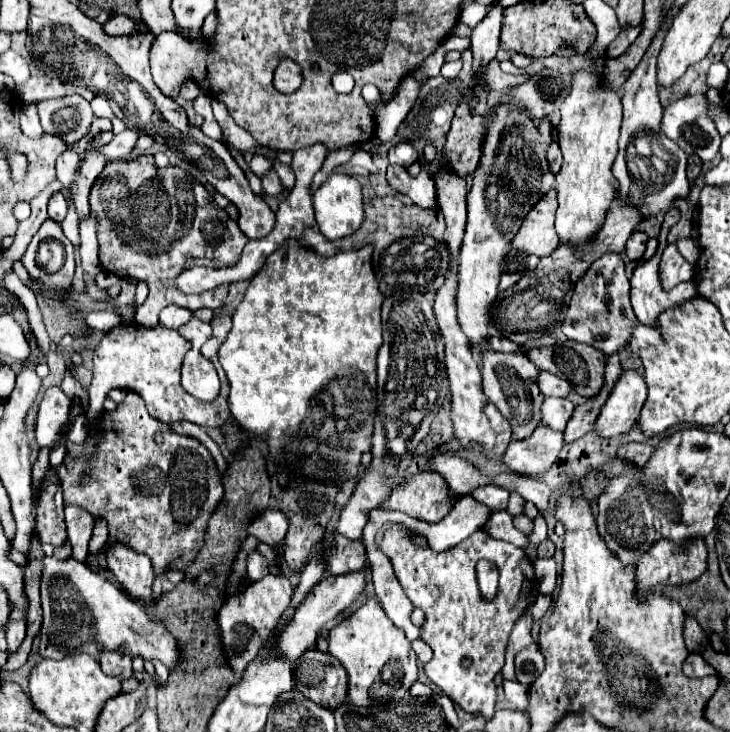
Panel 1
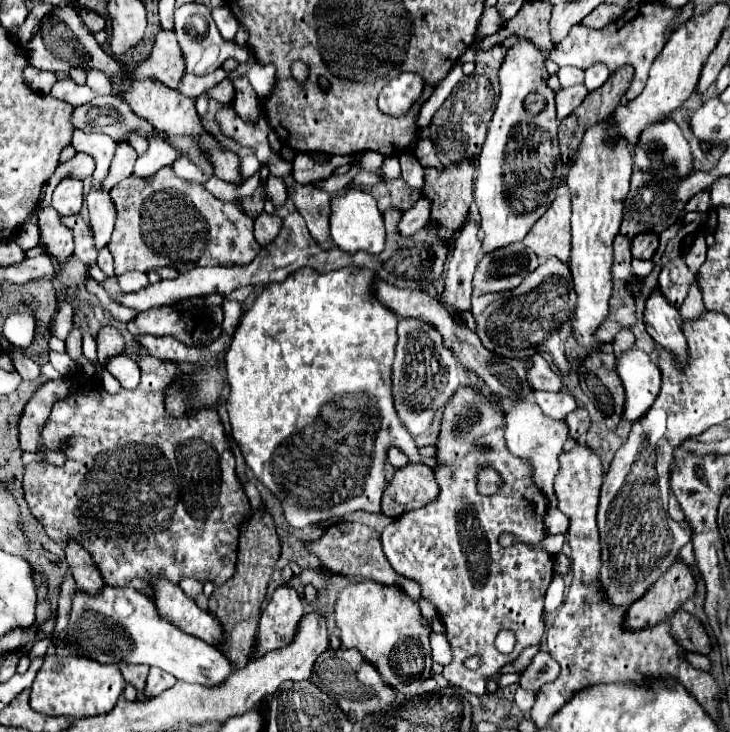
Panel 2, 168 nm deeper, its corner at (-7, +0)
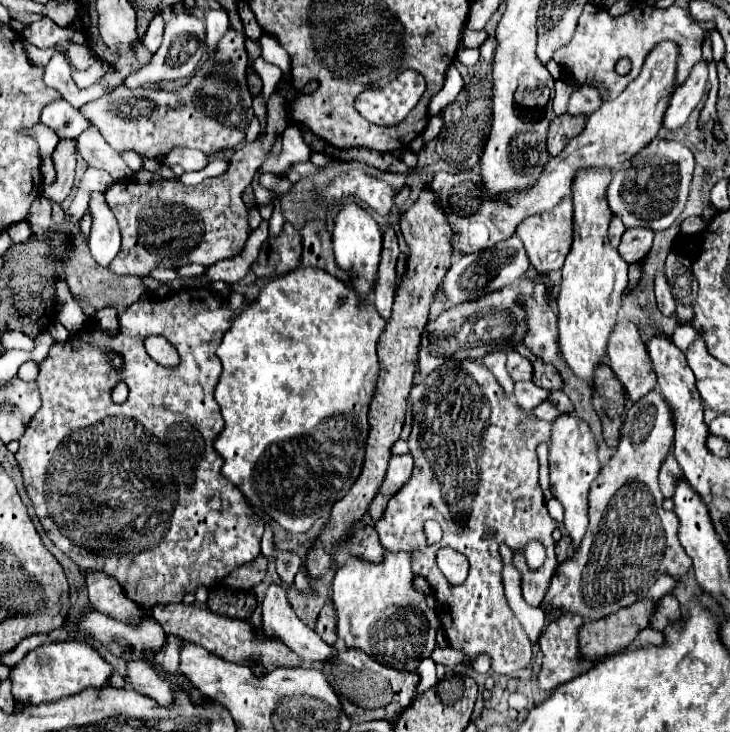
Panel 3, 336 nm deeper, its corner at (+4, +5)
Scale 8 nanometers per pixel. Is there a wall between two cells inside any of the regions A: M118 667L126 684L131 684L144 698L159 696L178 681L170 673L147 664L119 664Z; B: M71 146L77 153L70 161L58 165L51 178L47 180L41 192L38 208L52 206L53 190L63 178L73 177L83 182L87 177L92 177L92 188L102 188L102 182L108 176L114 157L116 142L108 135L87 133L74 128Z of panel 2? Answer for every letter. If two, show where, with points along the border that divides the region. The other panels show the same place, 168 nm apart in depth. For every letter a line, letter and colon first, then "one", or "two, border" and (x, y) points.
A: two, border (150, 666), (146, 681), (141, 695)
B: two, border (77, 152), (86, 152), (93, 158), (95, 167), (92, 176)

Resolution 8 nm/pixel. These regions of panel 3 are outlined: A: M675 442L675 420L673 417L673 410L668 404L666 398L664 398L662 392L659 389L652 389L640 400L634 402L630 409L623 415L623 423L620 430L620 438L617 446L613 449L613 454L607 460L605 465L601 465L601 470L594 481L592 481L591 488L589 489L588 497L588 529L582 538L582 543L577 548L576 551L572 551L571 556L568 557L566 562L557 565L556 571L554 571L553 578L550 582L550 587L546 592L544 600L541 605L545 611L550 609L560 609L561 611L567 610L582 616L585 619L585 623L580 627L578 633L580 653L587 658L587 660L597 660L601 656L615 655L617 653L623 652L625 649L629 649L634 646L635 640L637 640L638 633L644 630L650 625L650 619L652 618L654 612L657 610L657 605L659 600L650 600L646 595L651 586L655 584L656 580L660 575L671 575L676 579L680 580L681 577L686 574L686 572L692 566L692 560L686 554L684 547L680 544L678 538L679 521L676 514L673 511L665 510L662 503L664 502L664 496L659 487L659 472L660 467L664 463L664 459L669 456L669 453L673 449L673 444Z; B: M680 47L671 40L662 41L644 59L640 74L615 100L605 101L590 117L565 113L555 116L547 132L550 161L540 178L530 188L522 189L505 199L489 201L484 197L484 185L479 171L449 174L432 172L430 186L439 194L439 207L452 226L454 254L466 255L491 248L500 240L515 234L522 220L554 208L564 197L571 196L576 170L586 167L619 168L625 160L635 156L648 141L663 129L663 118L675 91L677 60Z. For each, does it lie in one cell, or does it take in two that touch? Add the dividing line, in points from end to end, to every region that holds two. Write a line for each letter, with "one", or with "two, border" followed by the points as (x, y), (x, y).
A: two, border (645, 597), (640, 597), (609, 615), (585, 621)
B: two, border (587, 117), (583, 129), (567, 143), (558, 155), (551, 157)

